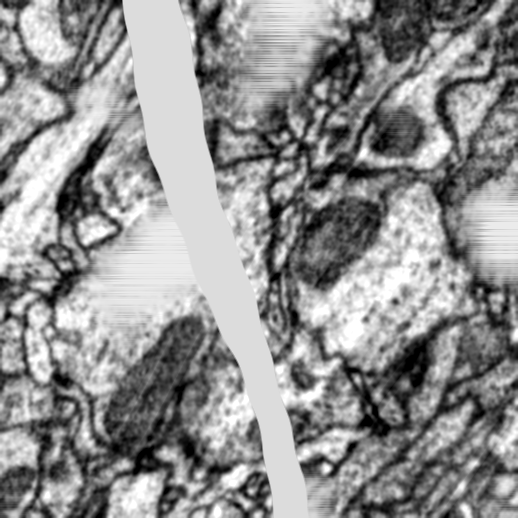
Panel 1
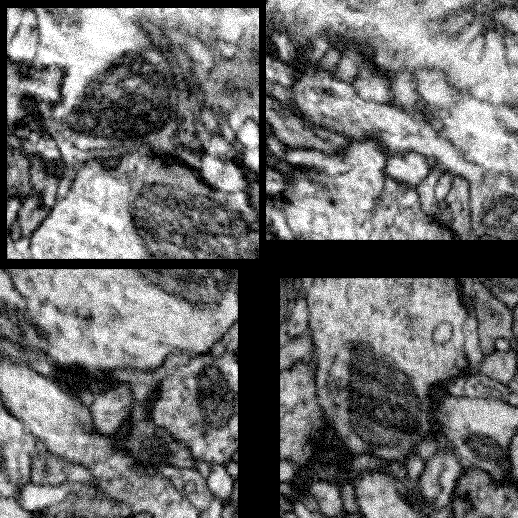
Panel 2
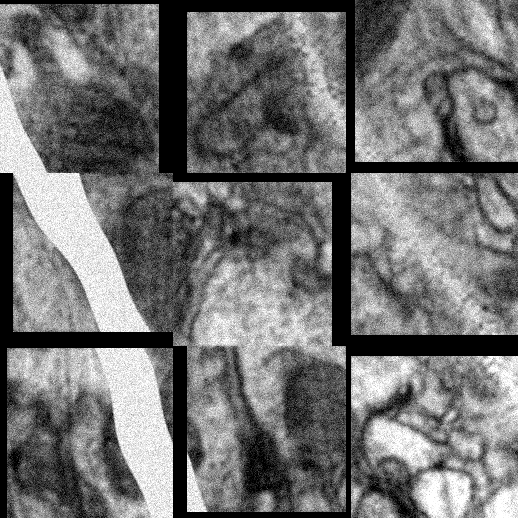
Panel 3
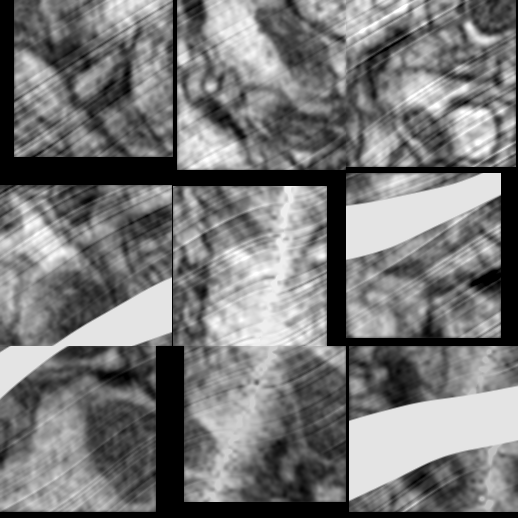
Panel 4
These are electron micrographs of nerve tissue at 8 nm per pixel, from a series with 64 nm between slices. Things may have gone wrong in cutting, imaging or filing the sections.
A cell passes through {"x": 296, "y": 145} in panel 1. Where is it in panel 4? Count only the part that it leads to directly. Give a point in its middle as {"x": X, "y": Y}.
{"x": 195, "y": 209}

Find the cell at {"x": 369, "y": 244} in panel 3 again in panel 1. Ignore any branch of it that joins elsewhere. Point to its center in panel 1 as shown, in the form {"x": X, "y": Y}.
{"x": 92, "y": 228}

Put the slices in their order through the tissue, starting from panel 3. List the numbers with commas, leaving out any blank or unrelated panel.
3, 2, 4, 1

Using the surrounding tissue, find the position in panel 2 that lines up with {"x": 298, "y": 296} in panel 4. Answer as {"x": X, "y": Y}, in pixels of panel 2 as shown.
{"x": 384, "y": 208}

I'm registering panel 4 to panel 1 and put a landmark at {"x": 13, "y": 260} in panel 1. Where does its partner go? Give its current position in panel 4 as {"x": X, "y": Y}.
{"x": 261, "y": 81}

